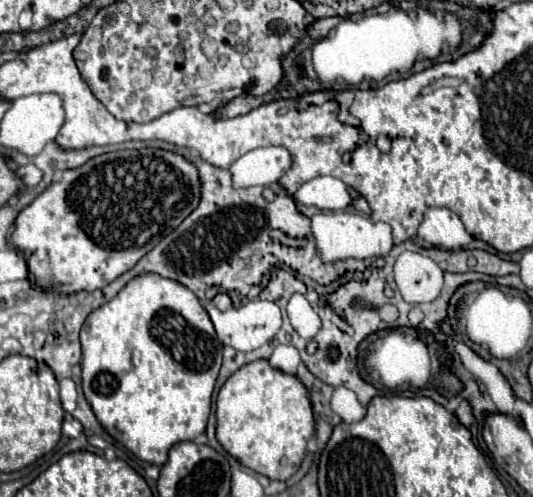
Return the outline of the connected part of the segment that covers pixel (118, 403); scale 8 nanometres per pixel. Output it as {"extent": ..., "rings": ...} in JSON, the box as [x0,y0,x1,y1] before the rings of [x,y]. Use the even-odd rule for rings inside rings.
{"extent":[81,275,221,465],"rings":[[[139,275],[135,279],[131,279],[109,303],[105,303],[103,307],[99,307],[97,311],[93,311],[85,325],[81,327],[81,345],[83,345],[83,359],[81,359],[81,367],[83,367],[83,393],[85,399],[89,401],[97,421],[103,425],[103,429],[117,439],[123,447],[127,447],[131,453],[135,453],[139,459],[153,463],[153,465],[165,465],[167,463],[167,453],[175,443],[181,441],[193,441],[197,435],[205,433],[205,425],[207,425],[207,417],[211,411],[211,395],[213,395],[213,387],[219,375],[219,367],[221,367],[221,341],[215,335],[213,323],[207,315],[207,311],[203,309],[203,305],[199,303],[199,299],[195,297],[193,291],[189,291],[185,285],[173,281],[173,279],[165,279],[161,275]]]}

